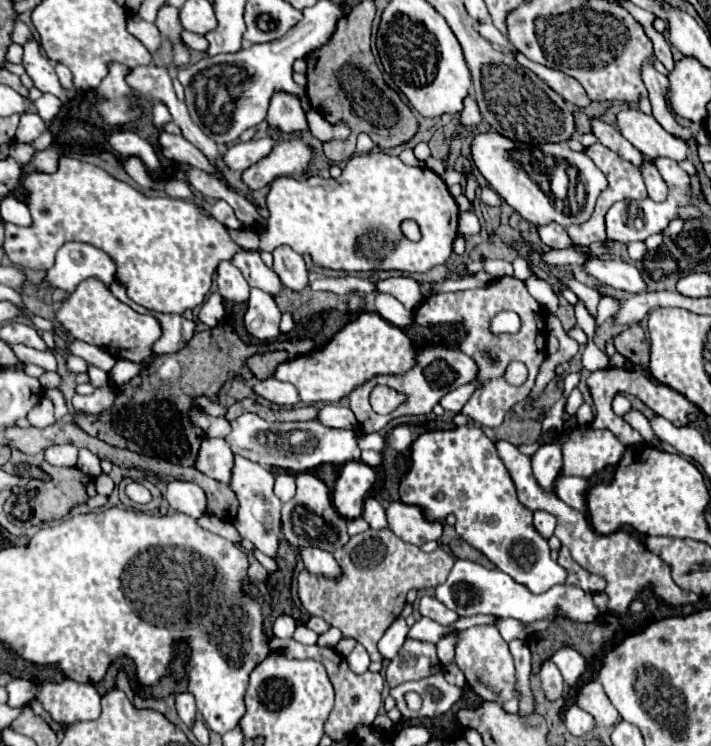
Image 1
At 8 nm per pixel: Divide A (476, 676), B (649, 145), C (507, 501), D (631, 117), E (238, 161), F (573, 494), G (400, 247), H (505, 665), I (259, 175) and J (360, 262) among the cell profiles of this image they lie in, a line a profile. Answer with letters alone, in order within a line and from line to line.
A H
B D
C
E
F
G J
I

